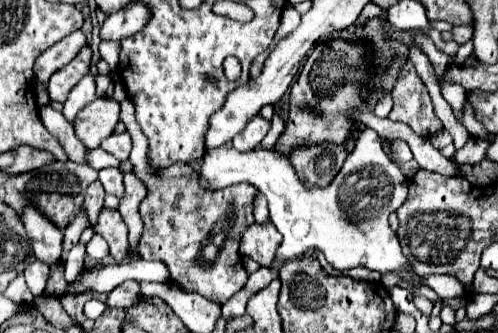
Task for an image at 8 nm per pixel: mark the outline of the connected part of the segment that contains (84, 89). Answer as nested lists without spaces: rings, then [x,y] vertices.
[[[86,73],[80,83],[76,83],[76,87],[72,87],[72,91],[68,93],[68,99],[64,101],[64,117],[72,123],[72,119],[76,119],[78,111],[84,109],[88,103],[92,103],[96,99],[96,77],[92,73]]]

